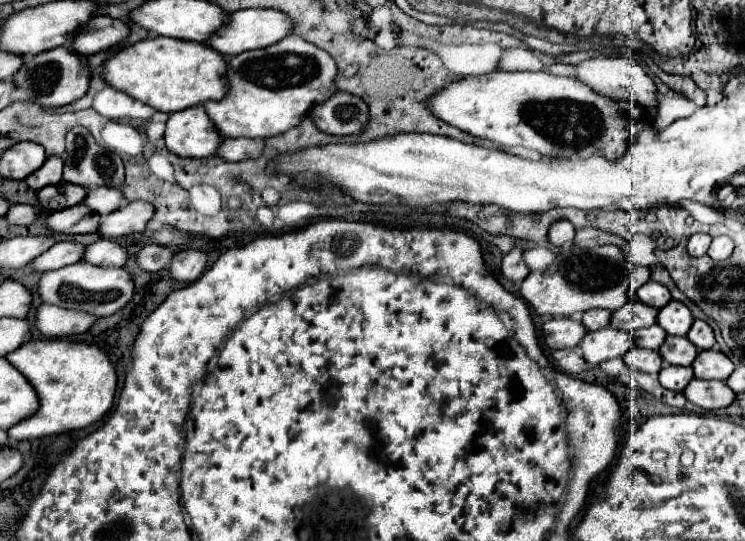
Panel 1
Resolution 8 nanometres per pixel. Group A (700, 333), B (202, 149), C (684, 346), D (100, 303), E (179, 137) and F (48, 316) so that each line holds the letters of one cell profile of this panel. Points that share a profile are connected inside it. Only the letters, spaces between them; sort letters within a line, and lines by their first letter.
A
B E
C
D
F

